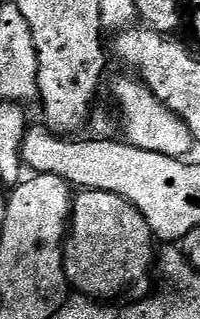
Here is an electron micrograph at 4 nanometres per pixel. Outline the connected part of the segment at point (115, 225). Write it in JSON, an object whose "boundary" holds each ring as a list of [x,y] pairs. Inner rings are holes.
{"boundary":[[[81,190],[73,198],[72,212],[68,222],[68,232],[62,251],[62,266],[67,282],[79,289],[86,299],[97,299],[103,303],[119,300],[118,293],[127,293],[127,298],[134,299],[145,294],[150,285],[150,268],[156,265],[156,238],[144,215],[128,199],[112,195],[108,191]]]}

